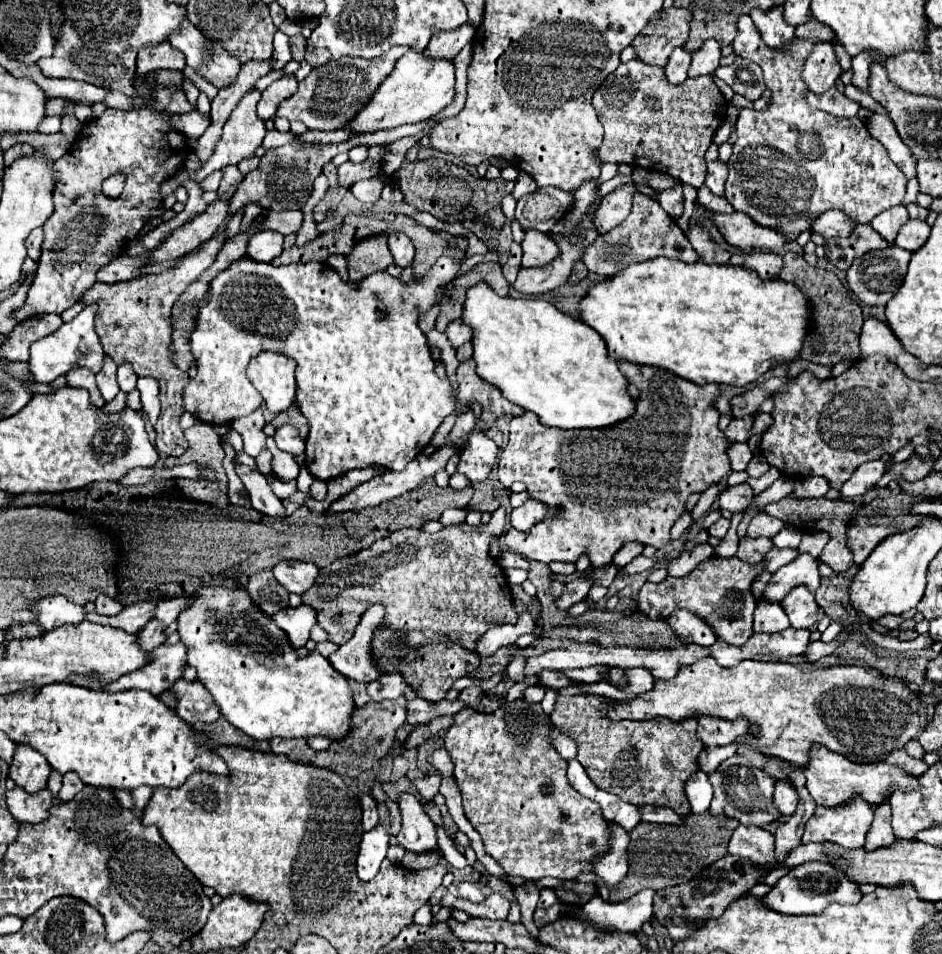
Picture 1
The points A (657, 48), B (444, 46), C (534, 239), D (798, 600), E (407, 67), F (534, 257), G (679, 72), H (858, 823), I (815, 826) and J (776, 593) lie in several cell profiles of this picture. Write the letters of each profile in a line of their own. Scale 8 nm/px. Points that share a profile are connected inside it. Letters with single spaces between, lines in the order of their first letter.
A
B
C F
D
E
G
H I
J

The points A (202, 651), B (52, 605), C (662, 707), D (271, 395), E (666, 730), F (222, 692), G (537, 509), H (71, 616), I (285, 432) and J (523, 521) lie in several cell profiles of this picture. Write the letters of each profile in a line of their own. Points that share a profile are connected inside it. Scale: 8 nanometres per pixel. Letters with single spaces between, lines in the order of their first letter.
A F
B H
C
D
E
G J
I

